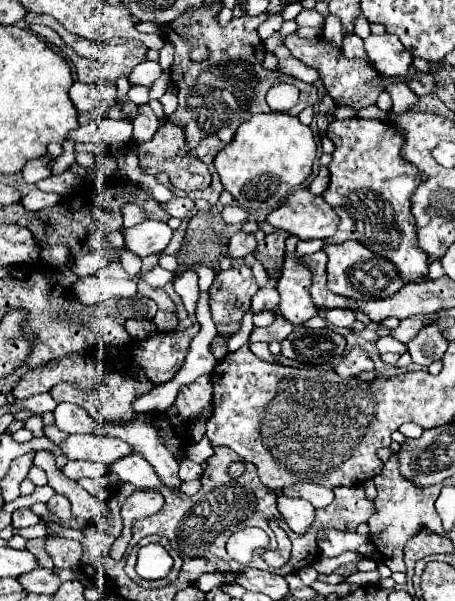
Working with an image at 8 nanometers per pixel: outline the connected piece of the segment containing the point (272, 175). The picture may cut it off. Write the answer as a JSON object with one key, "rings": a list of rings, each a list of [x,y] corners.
{"rings":[[[272,112],[256,114],[248,122],[240,124],[232,144],[216,154],[214,166],[220,174],[224,190],[234,196],[238,206],[248,212],[256,212],[282,206],[288,192],[312,174],[314,158],[316,142],[312,130],[304,126],[296,116]]]}

